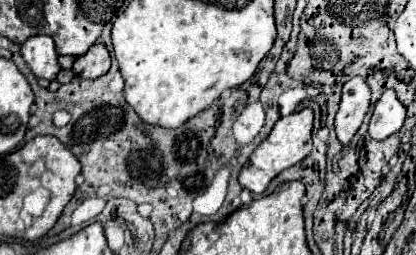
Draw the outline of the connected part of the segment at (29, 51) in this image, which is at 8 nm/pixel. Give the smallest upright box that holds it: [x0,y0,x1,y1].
[21,35,61,81]

